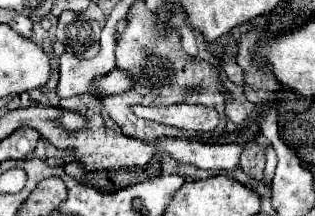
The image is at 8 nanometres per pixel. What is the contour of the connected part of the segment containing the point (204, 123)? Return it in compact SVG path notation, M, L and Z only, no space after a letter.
M168 105L168 107L134 107L134 113L144 119L168 119L168 125L194 131L214 131L218 127L218 111L204 105Z

